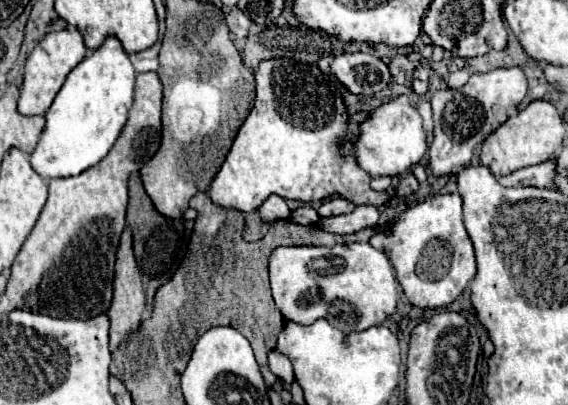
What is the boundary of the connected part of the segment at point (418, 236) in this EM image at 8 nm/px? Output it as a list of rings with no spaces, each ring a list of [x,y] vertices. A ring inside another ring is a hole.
[[[437,194],[427,198],[425,202],[407,208],[401,212],[399,220],[395,222],[393,230],[389,234],[375,234],[369,244],[375,248],[391,248],[391,264],[395,268],[397,280],[403,286],[403,292],[407,300],[413,306],[419,308],[445,308],[453,300],[459,298],[459,294],[467,288],[467,284],[475,278],[477,264],[475,264],[475,254],[473,254],[473,244],[467,236],[467,230],[463,226],[463,200],[459,194]],[[435,240],[447,240],[451,244],[453,254],[451,262],[447,266],[445,260],[433,258],[433,254],[427,252],[427,256],[421,256],[425,246]],[[443,276],[443,278],[441,278]],[[439,278],[439,280],[437,280]]]

